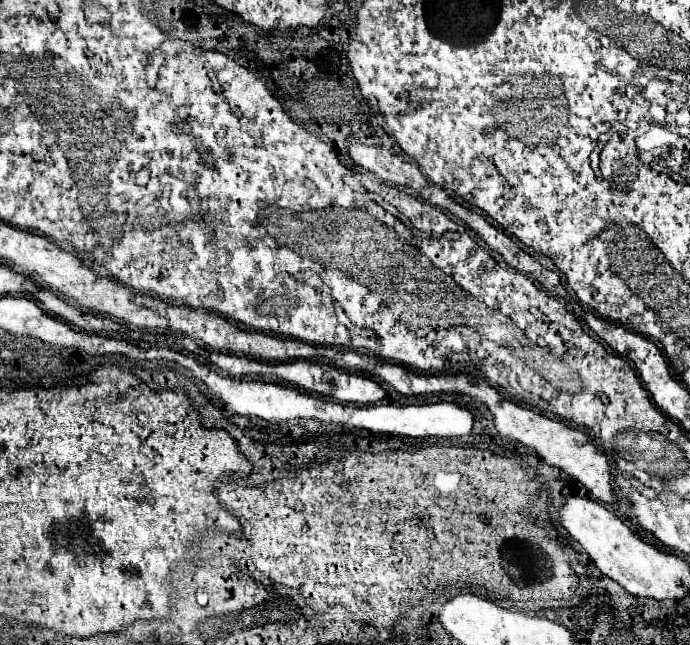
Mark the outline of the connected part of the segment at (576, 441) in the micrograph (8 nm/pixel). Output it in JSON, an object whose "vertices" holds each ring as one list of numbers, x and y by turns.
{"vertices":[[482,380,482,400,488,406,488,410,492,412,496,430,502,436,512,438,512,440,522,442,524,446,532,448,546,464,562,468,566,474,570,474,574,480,578,480,582,486,586,486,598,500,616,502,616,496,612,494,612,486,610,486,608,458,604,454,596,452,594,444,588,440,588,436,584,432,580,432,578,428,568,428,564,422,550,420,550,418,546,418,546,416,542,416,534,410,526,410,526,408,516,406,514,402,502,398,484,380]]}

